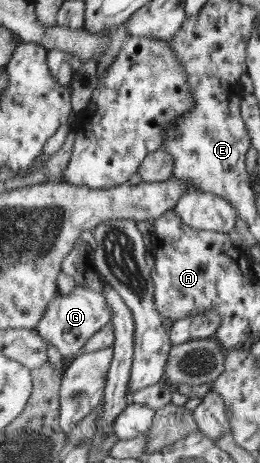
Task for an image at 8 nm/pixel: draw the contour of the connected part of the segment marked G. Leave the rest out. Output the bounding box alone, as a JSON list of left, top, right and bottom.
[33,286,113,360]

